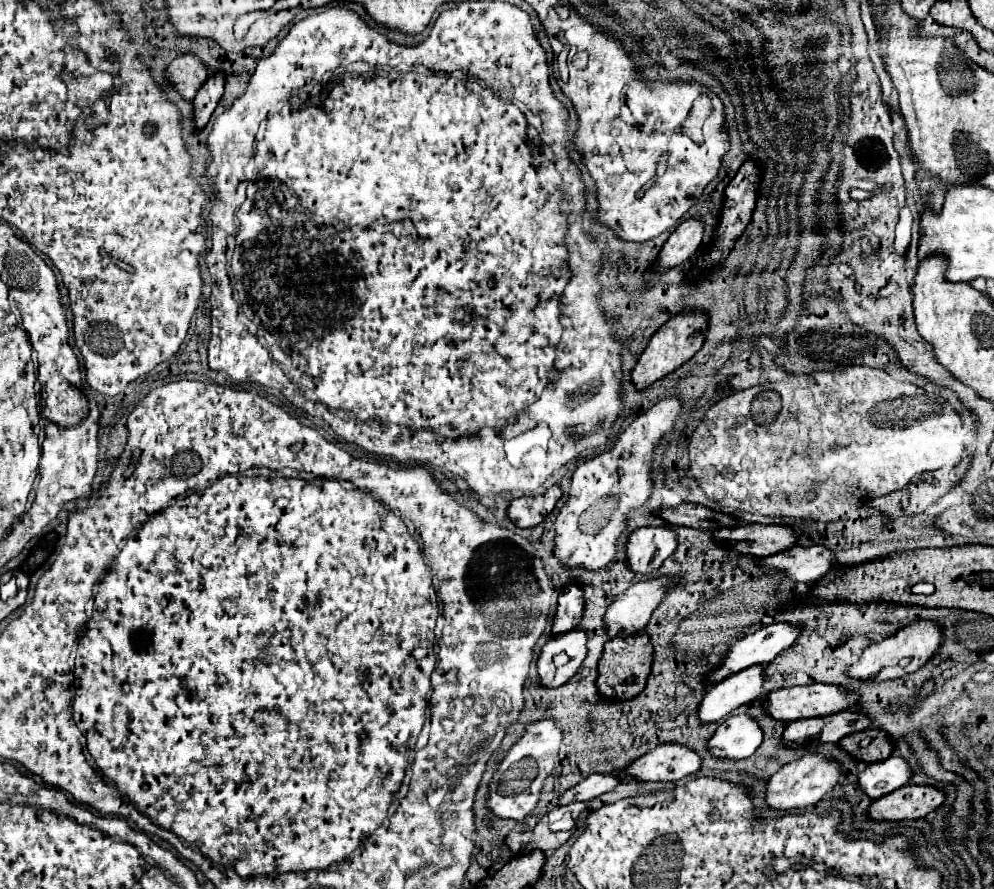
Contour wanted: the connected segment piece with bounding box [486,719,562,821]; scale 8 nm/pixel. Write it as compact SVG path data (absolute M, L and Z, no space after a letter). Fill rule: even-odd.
M548 719L548 721L538 721L538 723L528 725L526 733L512 745L512 749L500 761L496 773L490 779L486 807L496 817L522 821L528 813L534 811L534 807L536 807L536 803L540 799L542 783L554 769L560 741L562 741L562 731L558 729L556 721Z

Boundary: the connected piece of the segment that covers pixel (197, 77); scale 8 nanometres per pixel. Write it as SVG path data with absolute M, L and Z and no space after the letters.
M182 55L176 57L168 69L166 69L166 79L172 83L172 87L182 95L182 99L192 101L202 83L208 79L208 69L206 65L194 57L194 55Z

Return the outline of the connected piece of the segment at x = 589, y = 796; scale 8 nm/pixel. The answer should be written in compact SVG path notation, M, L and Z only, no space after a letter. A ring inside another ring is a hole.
M590 775L586 779L582 779L578 785L570 787L564 795L558 797L558 805L568 805L568 803L574 803L574 801L580 801L580 803L586 803L586 801L592 801L594 797L606 793L606 791L612 791L616 785L620 785L620 779L618 777L612 777L612 775Z

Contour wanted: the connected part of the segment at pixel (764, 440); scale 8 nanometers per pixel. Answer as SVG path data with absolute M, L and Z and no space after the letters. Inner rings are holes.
M848 365L800 377L792 375L780 385L764 387L776 391L782 399L782 411L770 425L754 425L750 405L760 387L750 387L714 403L688 443L690 477L698 481L708 499L726 509L830 523L844 519L850 505L858 507L864 501L898 491L914 475L952 467L970 451L970 433L964 431L960 415L948 403L932 401L920 387L892 379L884 369Z

